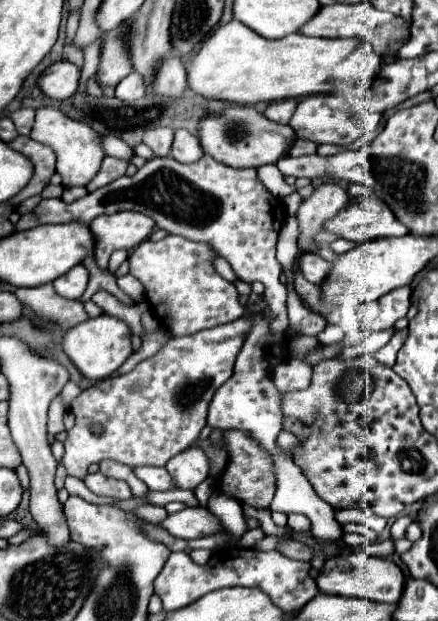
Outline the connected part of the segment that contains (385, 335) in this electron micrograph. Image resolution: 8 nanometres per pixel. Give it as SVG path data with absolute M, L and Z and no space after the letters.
M394 327L370 333L362 343L358 343L354 347L344 347L340 357L342 359L352 359L352 357L360 357L360 355L366 355L366 353L376 353L378 349L382 349L390 341L392 335L394 335Z

